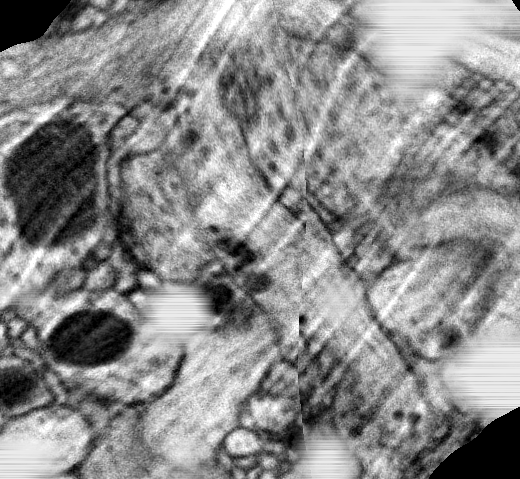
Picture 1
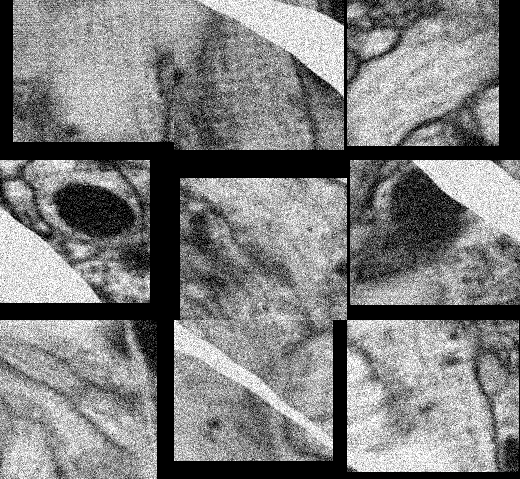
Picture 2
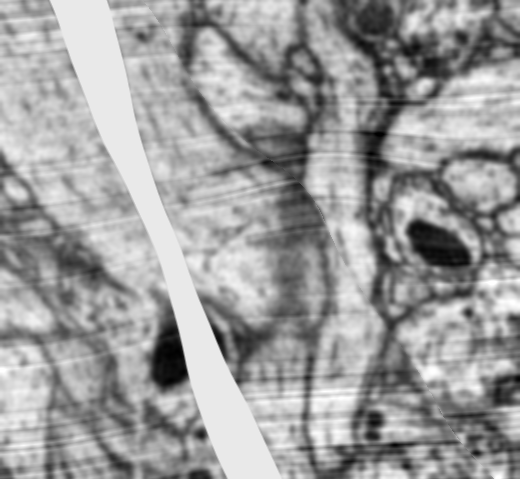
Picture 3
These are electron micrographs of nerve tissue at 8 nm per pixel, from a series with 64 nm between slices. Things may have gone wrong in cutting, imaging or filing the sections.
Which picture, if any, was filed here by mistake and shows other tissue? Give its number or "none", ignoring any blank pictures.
none

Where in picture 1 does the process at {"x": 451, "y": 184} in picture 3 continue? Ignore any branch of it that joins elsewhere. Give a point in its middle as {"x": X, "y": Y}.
{"x": 48, "y": 441}

